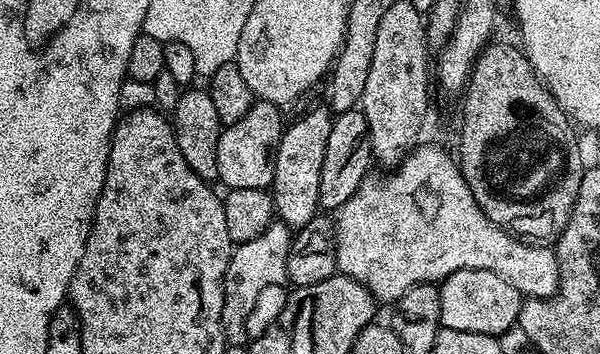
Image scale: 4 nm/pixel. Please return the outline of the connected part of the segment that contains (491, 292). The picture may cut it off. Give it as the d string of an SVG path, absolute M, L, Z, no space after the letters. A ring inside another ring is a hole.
M460 270L450 274L439 286L441 292L441 324L444 328L459 328L459 332L483 332L504 335L504 330L517 326L523 296L514 286L507 284L503 276L495 276L490 270Z

